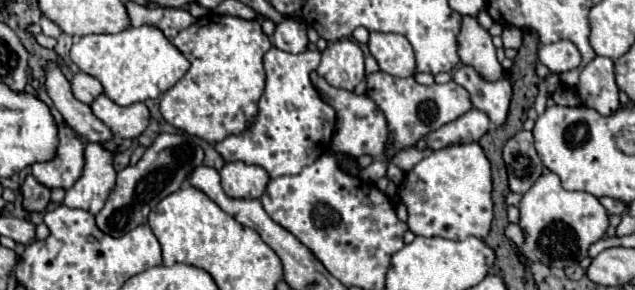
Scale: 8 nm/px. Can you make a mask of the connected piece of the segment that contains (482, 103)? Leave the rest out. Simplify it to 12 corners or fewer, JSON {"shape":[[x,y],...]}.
{"shape":[[471,66],[452,80],[468,90],[472,106],[504,124],[512,88],[506,78],[484,80]]}

